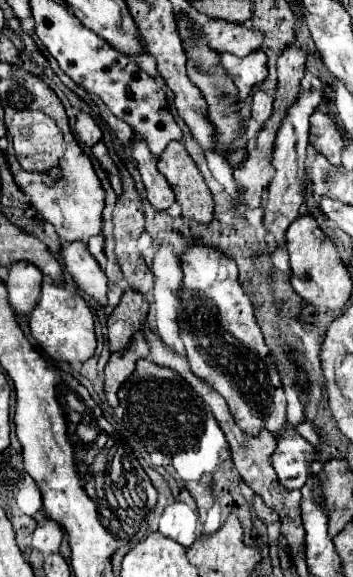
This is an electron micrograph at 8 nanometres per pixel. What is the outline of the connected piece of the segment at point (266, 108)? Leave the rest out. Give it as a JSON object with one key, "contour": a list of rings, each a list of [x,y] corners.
{"contour":[[[256,90],[252,94],[252,118],[260,126],[270,118],[270,114],[272,114],[272,102],[274,102],[274,98],[268,92],[264,92],[264,90]]]}

